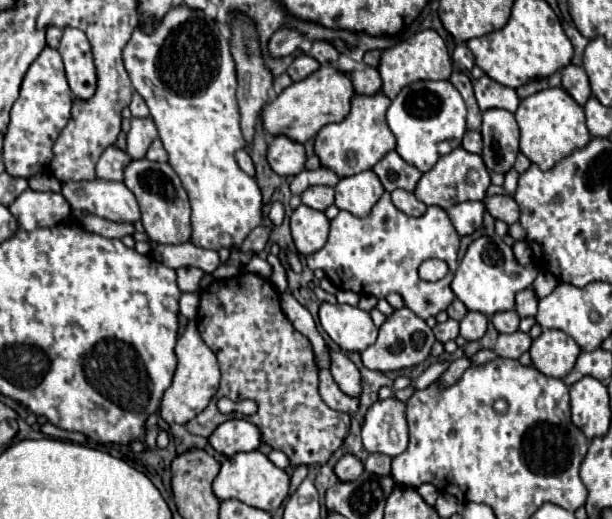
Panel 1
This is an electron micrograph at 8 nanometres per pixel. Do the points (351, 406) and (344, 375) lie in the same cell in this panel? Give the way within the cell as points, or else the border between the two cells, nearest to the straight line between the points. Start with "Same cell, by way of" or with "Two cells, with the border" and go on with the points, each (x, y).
Two cells, with the border (330, 369), (341, 392), (351, 396), (351, 398), (359, 399)

